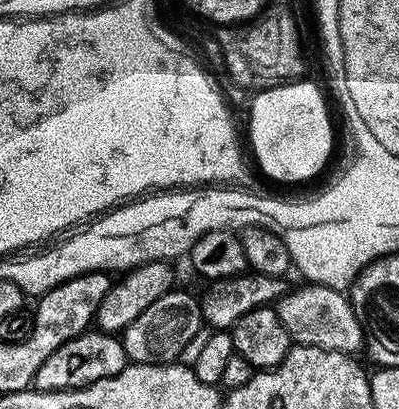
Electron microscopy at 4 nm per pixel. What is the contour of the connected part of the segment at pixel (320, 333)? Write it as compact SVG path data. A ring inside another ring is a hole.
M302 284L303 286L291 288L277 302L277 309L281 316L281 324L289 332L292 343L300 346L312 346L313 348L325 348L333 352L341 352L352 356L358 355L358 350L362 351L365 346L365 335L363 326L359 323L359 317L355 314L354 308L351 307L351 299L346 293L334 290L331 284L326 286L317 286L314 284Z

